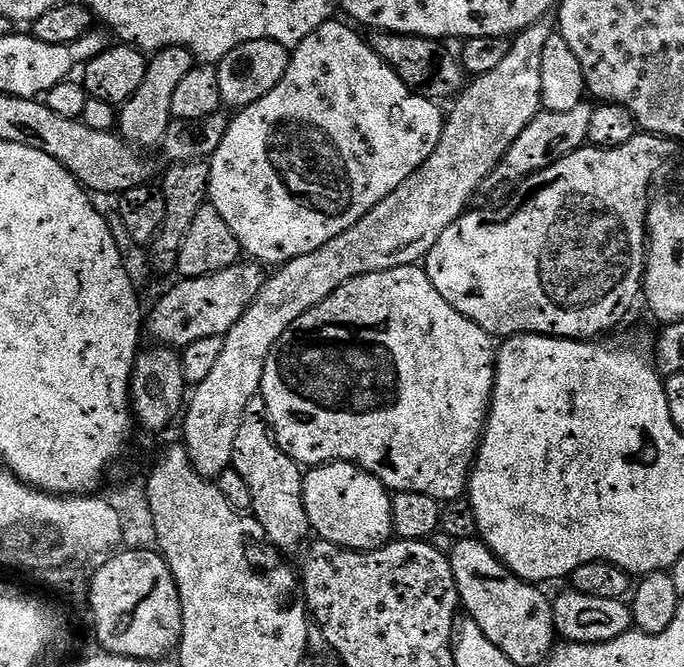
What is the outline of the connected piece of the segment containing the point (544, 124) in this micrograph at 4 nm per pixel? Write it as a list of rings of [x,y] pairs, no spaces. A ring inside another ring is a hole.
[[[583,100],[572,109],[538,112],[527,124],[526,130],[511,144],[498,168],[488,177],[487,187],[504,188],[505,193],[510,194],[525,177],[548,168],[562,157],[583,147],[587,143],[592,109],[593,105]]]

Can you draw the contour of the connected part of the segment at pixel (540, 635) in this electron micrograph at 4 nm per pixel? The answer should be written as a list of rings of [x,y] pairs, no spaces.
[[[464,538],[456,543],[448,556],[456,574],[457,590],[461,593],[467,613],[480,618],[482,627],[496,628],[518,644],[528,648],[549,649],[556,640],[553,599],[550,596],[548,598],[535,583],[514,574],[502,576],[498,569],[502,562],[496,552],[483,539],[474,538]]]

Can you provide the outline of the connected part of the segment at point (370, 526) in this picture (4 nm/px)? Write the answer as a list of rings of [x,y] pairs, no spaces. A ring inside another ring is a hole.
[[[344,458],[331,461],[327,464],[315,465],[315,467],[313,467],[311,471],[309,471],[307,475],[305,475],[304,478],[304,506],[307,515],[311,517],[311,519],[313,516],[313,518],[316,519],[318,523],[325,524],[326,527],[330,528],[334,532],[337,532],[338,535],[349,536],[349,538],[352,540],[376,540],[377,539],[376,541],[379,541],[381,538],[384,538],[384,537],[379,538],[379,536],[386,535],[388,531],[391,533],[394,528],[394,521],[392,518],[392,501],[394,499],[394,496],[391,491],[388,493],[387,486],[384,485],[383,482],[380,481],[378,477],[371,476],[371,474],[368,472],[371,471],[365,470],[363,467],[361,467],[359,463],[349,462],[347,459]]]

